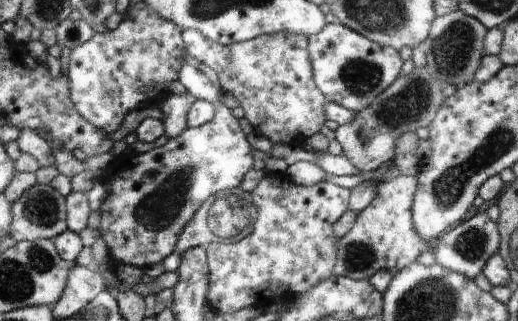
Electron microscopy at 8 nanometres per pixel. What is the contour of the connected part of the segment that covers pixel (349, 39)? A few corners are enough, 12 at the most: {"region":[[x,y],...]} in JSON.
{"region":[[341,23],[309,36],[328,102],[367,109],[400,76],[398,50]]}

